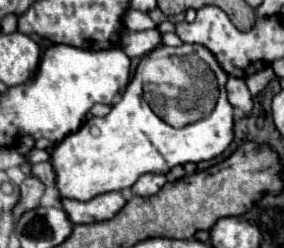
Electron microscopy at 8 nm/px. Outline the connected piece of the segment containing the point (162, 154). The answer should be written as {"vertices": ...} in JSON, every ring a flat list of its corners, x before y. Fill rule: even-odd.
{"vertices":[[183,43,181,47,161,45,153,49,151,55,147,57,189,55,189,53,199,55,203,61,211,61,209,65,211,65,211,71,217,75,219,86,219,97,217,97,215,109,203,121,195,121,195,125,185,125,183,129,171,129,171,125,155,117,147,101,143,101,143,85,139,81,139,73,135,73,135,77,125,87,121,101,113,105,109,115,87,119,79,131,67,135,61,143,55,145,51,153,51,163,57,171,57,187,61,191,61,197,89,201,101,193,123,191,133,187,133,183,145,173,167,173,175,165,209,161,221,155,229,147,235,135,233,105,229,103,227,91,225,91,225,83,229,75,217,63,215,55,203,45]]}

